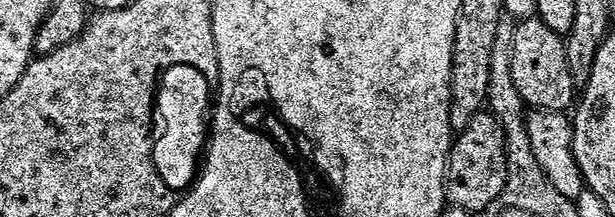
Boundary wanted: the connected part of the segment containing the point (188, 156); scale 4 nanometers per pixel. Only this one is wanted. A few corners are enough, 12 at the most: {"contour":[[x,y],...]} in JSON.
{"contour":[[198,65],[160,73],[151,157],[174,192],[196,177],[209,126]]}

